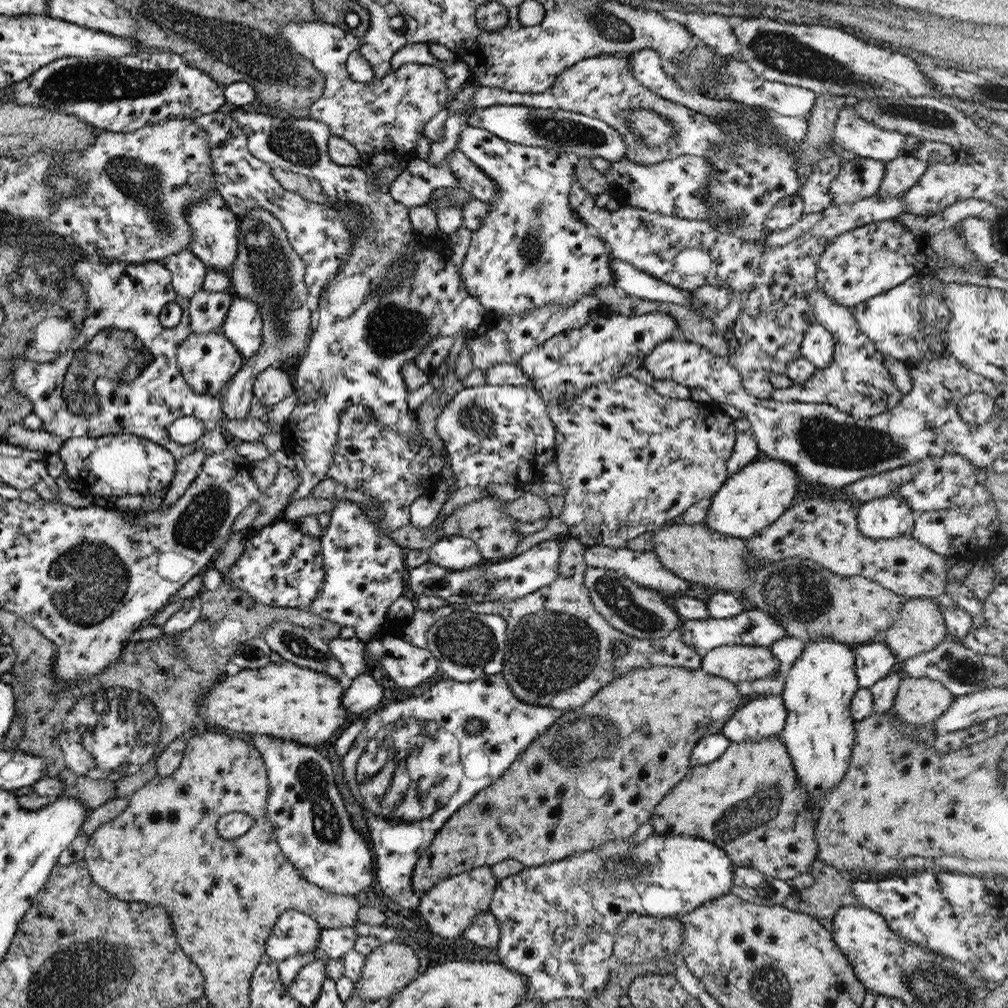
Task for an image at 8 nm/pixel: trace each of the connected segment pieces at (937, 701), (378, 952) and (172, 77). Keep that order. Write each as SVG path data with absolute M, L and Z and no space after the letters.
M902 676L892 706L899 721L915 726L932 723L952 700L952 694L940 682Z
M393 940L389 943L381 943L365 956L359 981L352 985L352 995L369 1003L376 1001L378 998L389 998L392 994L399 993L411 982L415 973L417 973L419 964L419 960L413 954L411 948L401 942Z
M141 49L133 56L93 56L91 58L59 58L35 70L27 78L11 84L13 103L63 111L77 116L77 120L97 130L129 133L147 126L158 126L173 117L197 118L212 113L227 104L224 97L225 85L215 82L199 69L187 65L177 54L166 50Z

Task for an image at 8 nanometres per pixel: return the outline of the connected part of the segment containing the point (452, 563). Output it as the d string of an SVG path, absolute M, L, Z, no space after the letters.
M456 535L435 541L426 553L427 562L449 570L465 570L485 562L471 540Z

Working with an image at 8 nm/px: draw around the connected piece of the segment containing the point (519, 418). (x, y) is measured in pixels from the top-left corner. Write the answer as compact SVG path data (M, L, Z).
M483 384L464 387L456 392L435 419L442 446L448 452L451 472L463 486L486 488L490 484L513 484L521 487L541 481L542 470L554 458L554 424L548 417L546 404L529 385Z

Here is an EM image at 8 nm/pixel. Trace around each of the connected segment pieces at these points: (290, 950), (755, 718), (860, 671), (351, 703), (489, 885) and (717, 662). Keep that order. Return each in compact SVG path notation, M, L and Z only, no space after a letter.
M298 910L282 912L265 941L264 954L277 962L297 954L313 953L322 928L315 919Z
M779 694L750 696L725 721L720 733L730 742L757 742L778 736L785 717L785 707Z
M881 638L859 644L853 651L856 681L861 688L868 689L887 676L895 664L894 654Z
M371 675L356 676L349 686L344 689L340 703L349 714L355 714L379 706L383 696L383 689L379 682L375 681Z
M483 865L439 881L427 892L423 892L418 902L418 914L426 922L430 931L442 938L457 938L472 923L472 920L488 910L489 901L497 880L491 867Z
M742 644L723 645L702 654L700 669L711 676L719 676L729 682L754 681L772 677L780 668L780 662L768 647L743 646Z

